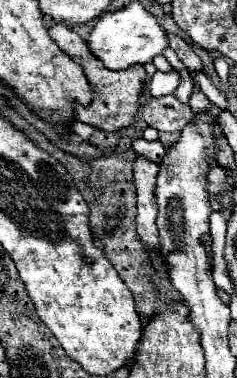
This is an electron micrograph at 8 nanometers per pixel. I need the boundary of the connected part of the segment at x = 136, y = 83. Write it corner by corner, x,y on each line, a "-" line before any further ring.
64,22
60,24
52,24
50,26
50,36
56,40
56,44
68,52
68,56
72,56
84,70
88,82
90,82
90,88
92,88
92,102
82,106
82,104
72,104
74,106
74,116
76,120
80,122
86,122
98,130
108,130
108,132
114,132
114,130
120,130
124,126
130,126
136,118
136,112
140,108
140,94
142,94
142,88
144,88
144,82
146,82
146,72
144,72
144,66
140,64
134,64
132,68
126,68
126,70
108,70
88,48
86,40
80,38
80,34
76,34
72,28
68,28

